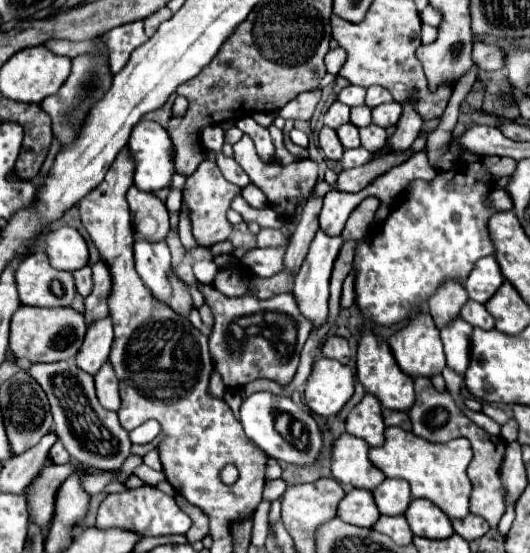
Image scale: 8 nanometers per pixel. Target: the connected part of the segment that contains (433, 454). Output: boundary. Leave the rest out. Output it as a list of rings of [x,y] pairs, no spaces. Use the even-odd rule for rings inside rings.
[[[399,426],[385,430],[385,444],[369,450],[369,460],[387,476],[403,478],[411,486],[413,498],[427,498],[439,506],[449,518],[463,518],[469,514],[471,482],[467,478],[467,466],[471,462],[471,444],[465,438],[455,438],[447,444],[435,444],[405,432]]]

